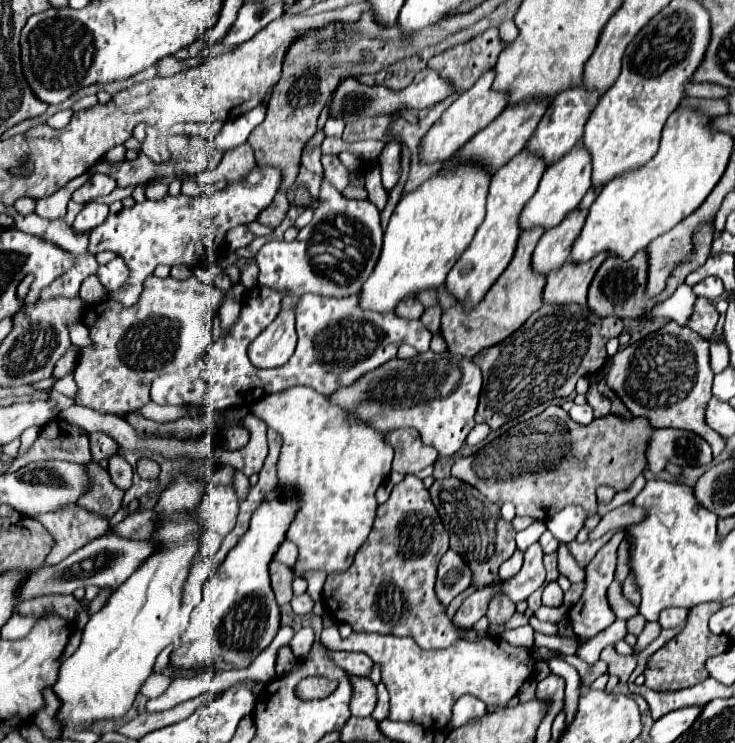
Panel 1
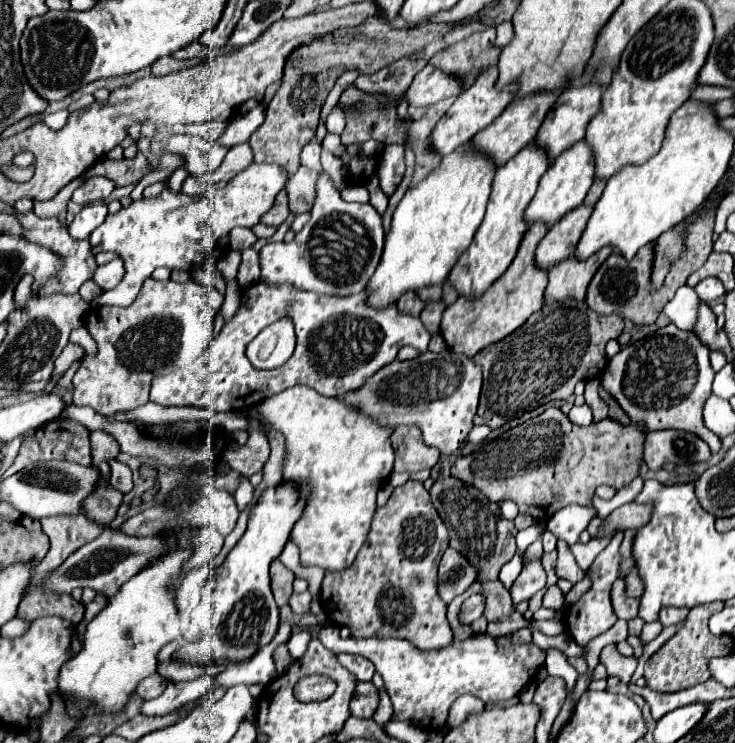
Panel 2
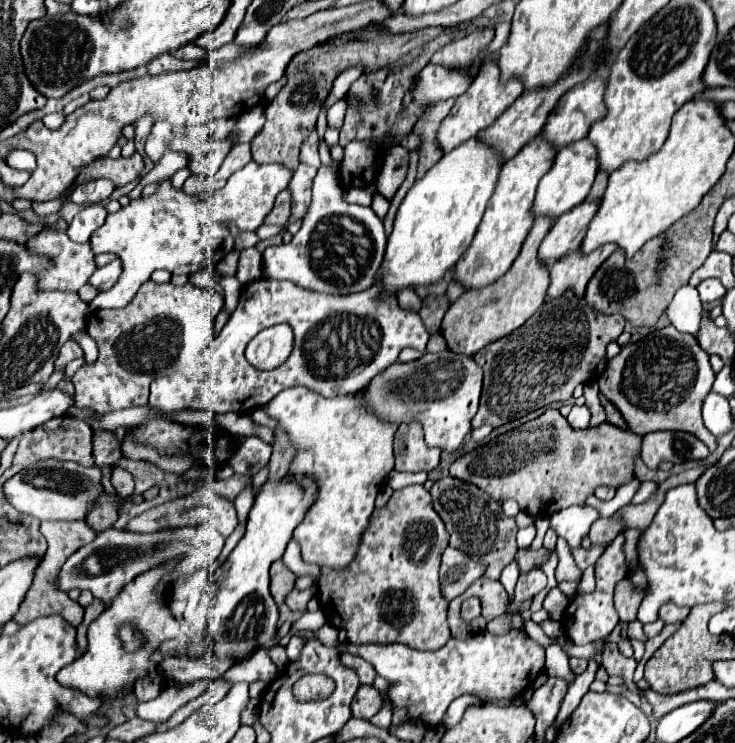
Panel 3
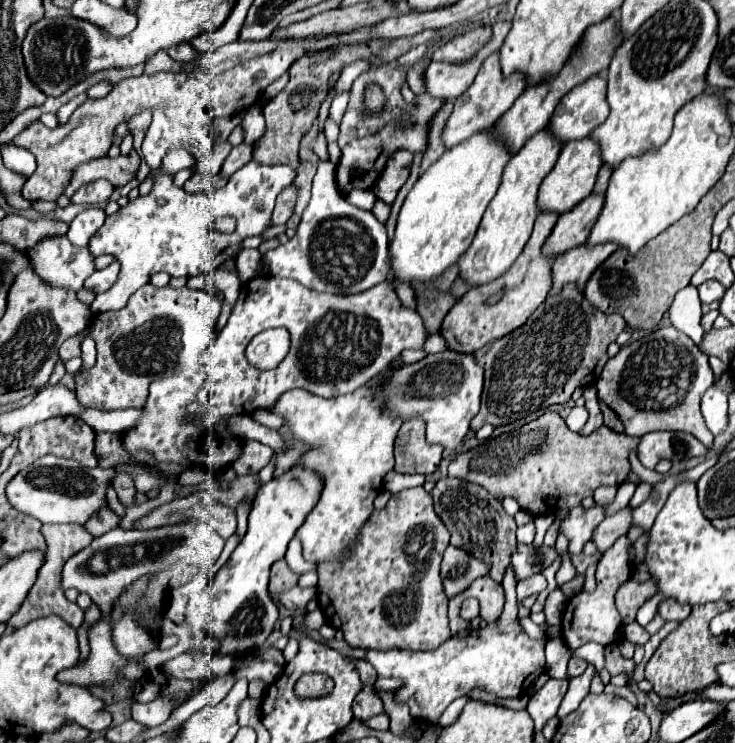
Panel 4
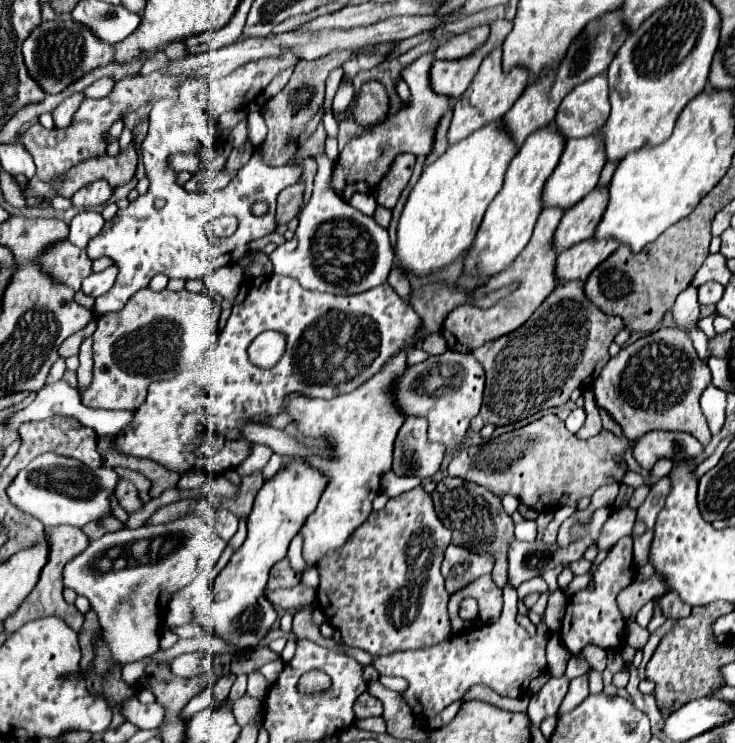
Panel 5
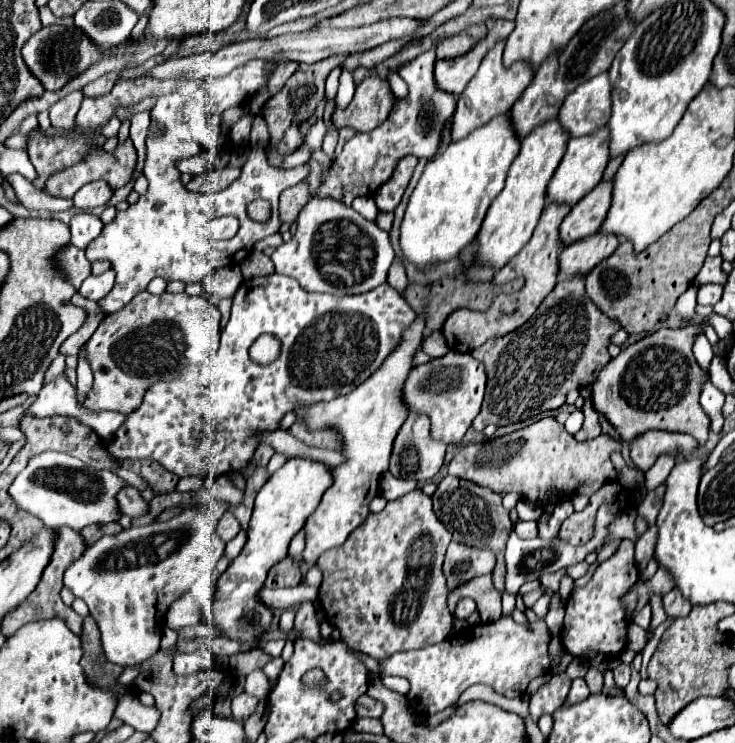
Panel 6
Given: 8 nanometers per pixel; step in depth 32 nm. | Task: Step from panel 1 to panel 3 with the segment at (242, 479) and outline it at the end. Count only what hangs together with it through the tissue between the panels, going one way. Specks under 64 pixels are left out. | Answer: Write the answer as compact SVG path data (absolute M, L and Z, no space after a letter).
M246 488L238 498L236 498L236 512L238 512L238 522L246 522L248 518L248 510L254 504L254 496L250 496L250 488Z

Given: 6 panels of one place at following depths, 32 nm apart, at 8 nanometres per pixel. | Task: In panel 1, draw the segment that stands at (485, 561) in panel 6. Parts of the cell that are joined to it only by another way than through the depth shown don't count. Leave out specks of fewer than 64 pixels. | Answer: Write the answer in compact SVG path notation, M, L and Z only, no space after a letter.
M448 550L438 566L438 580L436 580L436 594L444 606L452 602L454 596L464 592L472 584L472 570L468 564L454 552Z

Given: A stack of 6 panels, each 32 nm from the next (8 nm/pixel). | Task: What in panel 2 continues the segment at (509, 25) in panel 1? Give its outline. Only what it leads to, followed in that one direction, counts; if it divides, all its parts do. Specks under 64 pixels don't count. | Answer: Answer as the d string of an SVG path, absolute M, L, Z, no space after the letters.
M502 22L496 26L496 48L502 48L504 44L508 44L508 40L512 40L512 22Z

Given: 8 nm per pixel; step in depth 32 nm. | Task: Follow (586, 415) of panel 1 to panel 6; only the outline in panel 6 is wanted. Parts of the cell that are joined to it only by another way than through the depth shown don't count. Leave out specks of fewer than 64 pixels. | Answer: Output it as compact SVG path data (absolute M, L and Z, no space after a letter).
M574 410L574 412L568 416L568 420L566 420L566 430L568 430L570 434L574 434L574 432L582 426L582 422L584 422L584 414L582 414L580 410Z

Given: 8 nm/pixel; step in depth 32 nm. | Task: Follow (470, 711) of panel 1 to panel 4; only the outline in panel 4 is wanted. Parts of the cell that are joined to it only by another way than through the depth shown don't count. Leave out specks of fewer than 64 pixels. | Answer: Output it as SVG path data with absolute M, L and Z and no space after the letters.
M462 696L458 698L458 700L454 700L444 712L442 712L442 716L436 720L436 726L450 726L458 716L460 716L460 712L462 712L462 708L464 708L464 704L468 702L470 698L468 696Z

